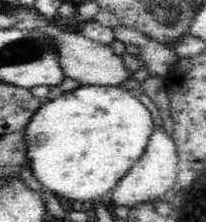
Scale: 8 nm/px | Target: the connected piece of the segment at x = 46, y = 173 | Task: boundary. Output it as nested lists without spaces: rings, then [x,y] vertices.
[[[80,85],[42,105],[25,126],[23,138],[30,168],[38,182],[64,203],[106,200],[114,186],[142,156],[153,129],[148,108],[117,86]]]

